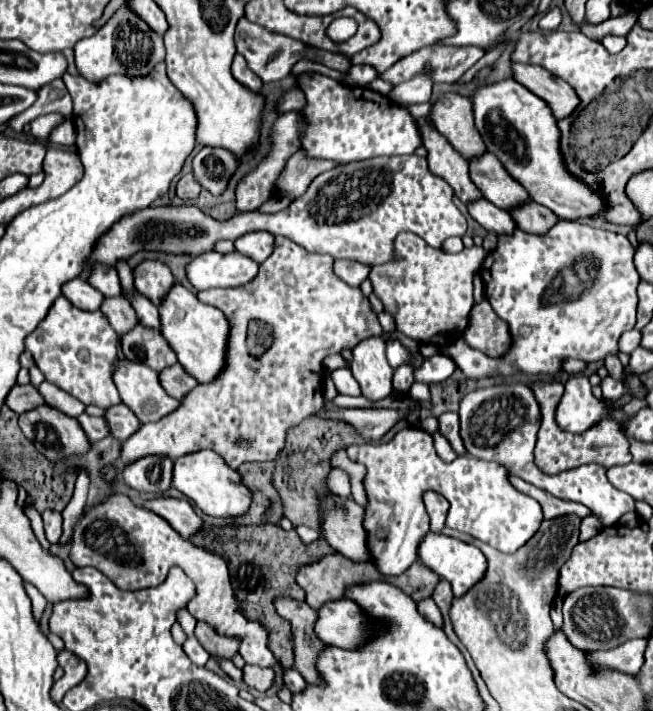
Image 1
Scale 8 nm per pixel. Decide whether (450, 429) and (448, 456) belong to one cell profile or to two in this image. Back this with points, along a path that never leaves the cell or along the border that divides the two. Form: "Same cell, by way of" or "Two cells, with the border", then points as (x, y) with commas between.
Two cells, with the border (438, 431), (449, 441), (449, 444), (451, 444), (453, 450), (458, 454), (458, 456)

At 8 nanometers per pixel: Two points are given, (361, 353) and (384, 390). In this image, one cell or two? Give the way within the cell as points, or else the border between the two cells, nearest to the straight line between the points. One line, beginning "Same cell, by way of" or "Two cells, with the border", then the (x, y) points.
Same cell, by way of (379, 387)

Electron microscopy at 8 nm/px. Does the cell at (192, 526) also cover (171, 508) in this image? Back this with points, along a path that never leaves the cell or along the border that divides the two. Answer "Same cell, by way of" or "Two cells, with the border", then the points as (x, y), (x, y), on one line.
Same cell, by way of (186, 511)

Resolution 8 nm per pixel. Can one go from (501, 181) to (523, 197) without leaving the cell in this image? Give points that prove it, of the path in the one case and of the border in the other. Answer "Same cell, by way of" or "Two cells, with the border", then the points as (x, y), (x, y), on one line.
Same cell, by way of (509, 192)

